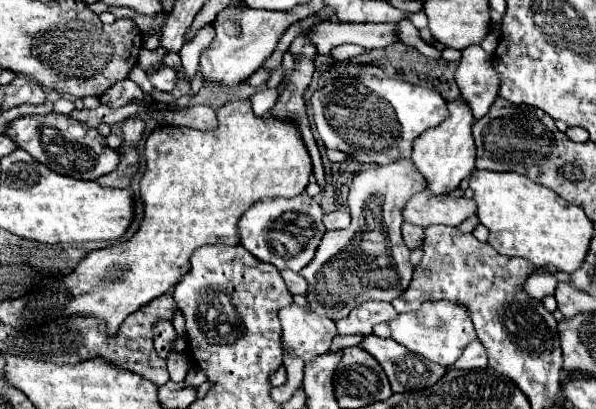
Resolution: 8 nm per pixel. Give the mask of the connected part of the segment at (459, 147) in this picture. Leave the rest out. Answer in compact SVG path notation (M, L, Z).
M456 99L448 103L448 111L450 111L450 117L442 125L428 129L414 141L414 149L410 155L414 169L426 179L426 187L430 189L430 193L436 193L436 195L454 191L460 185L460 181L474 171L474 161L476 161L470 107L462 99Z

